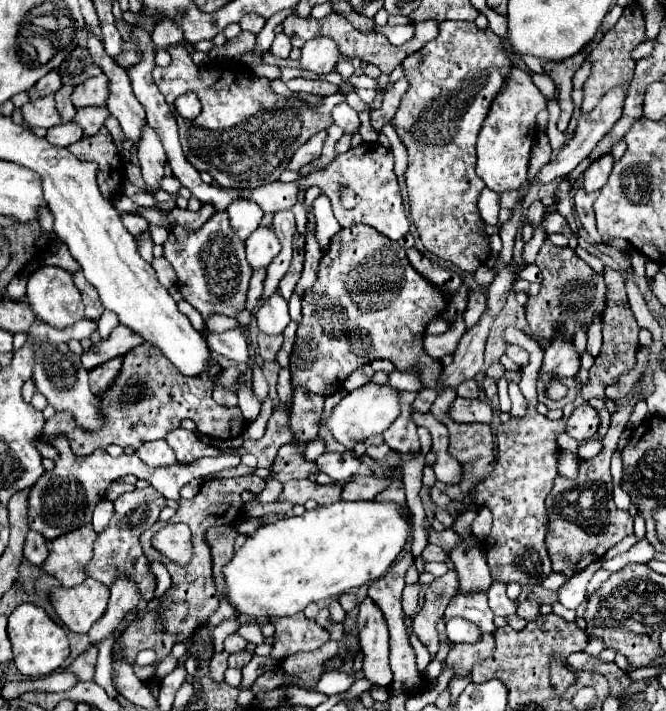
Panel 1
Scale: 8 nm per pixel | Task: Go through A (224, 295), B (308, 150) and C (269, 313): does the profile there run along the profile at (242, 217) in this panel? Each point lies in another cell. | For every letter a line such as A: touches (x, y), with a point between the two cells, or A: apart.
A: touches (232, 227)
B: apart
C: apart

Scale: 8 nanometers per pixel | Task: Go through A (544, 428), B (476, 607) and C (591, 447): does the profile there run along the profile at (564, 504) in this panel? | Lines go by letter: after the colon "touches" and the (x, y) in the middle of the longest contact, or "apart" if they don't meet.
A: touches (547, 524)
B: apart
C: touches (595, 454)

